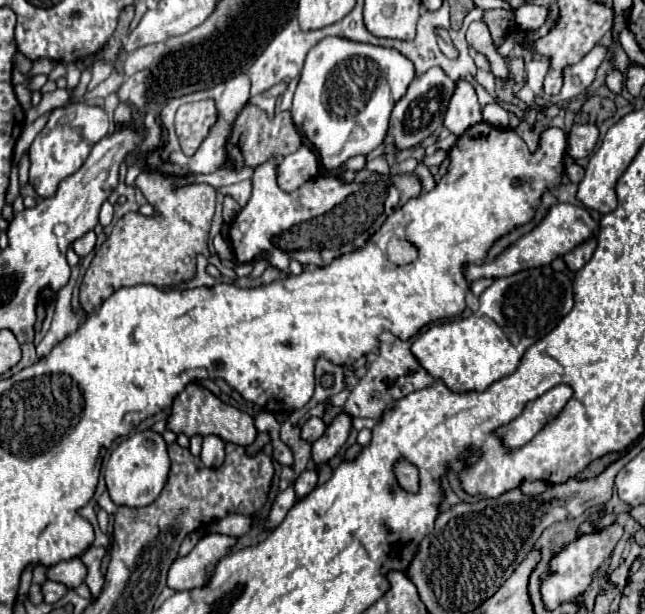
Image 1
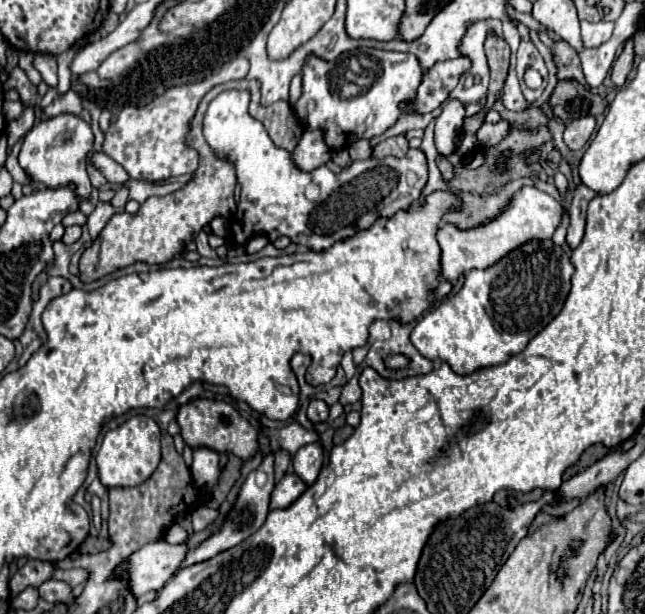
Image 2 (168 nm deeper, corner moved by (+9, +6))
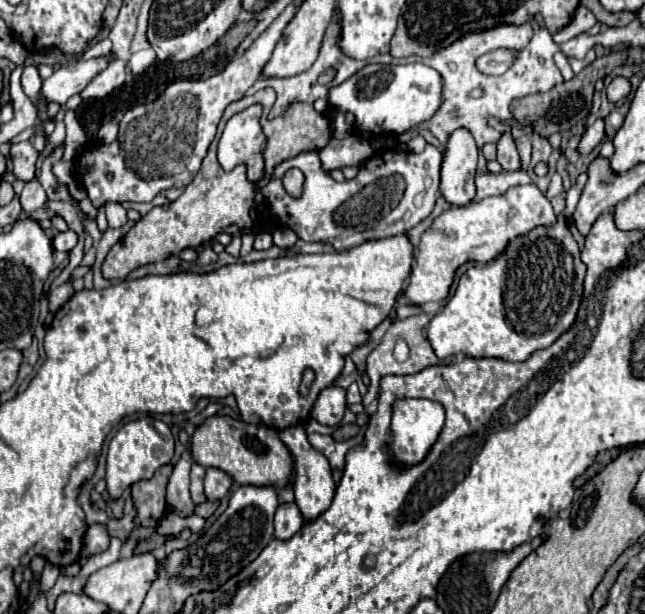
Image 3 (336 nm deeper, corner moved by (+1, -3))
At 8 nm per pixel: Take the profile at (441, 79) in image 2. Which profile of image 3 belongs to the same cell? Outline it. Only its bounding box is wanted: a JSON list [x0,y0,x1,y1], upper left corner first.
[476,51,514,75]

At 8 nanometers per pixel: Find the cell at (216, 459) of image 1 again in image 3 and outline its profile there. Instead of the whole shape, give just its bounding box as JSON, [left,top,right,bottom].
[204,467,232,501]

